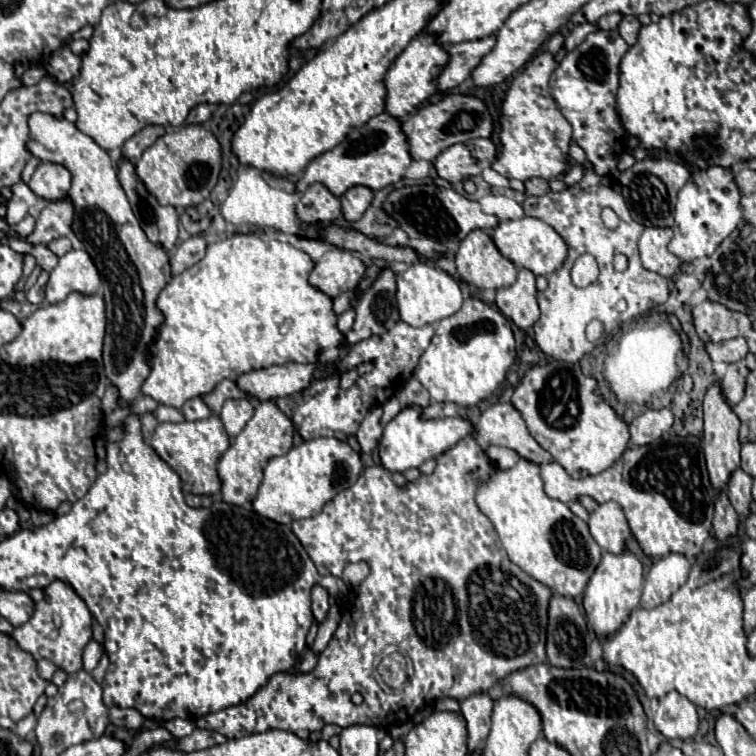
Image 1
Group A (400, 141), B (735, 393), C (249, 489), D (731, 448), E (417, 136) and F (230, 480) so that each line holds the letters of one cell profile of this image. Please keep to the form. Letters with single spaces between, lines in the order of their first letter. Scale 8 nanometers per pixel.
A
B
C F
D
E

